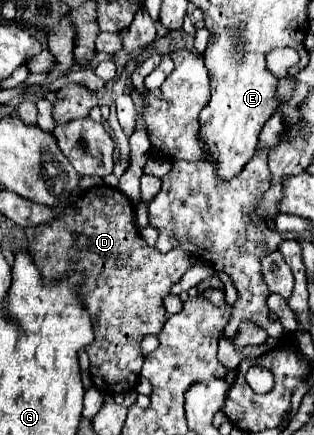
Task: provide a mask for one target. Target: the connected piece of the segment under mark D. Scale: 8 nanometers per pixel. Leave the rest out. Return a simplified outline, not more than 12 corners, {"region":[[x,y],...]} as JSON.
{"region":[[83,190],[25,228],[47,282],[81,272],[103,396],[133,392],[141,340],[197,262],[149,248],[131,200]]}

